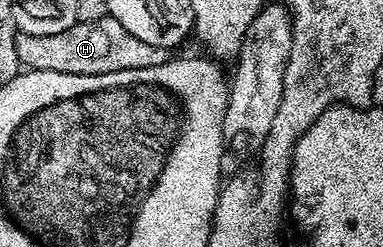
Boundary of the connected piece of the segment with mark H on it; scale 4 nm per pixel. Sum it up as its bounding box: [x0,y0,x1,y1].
[16,16,170,75]

